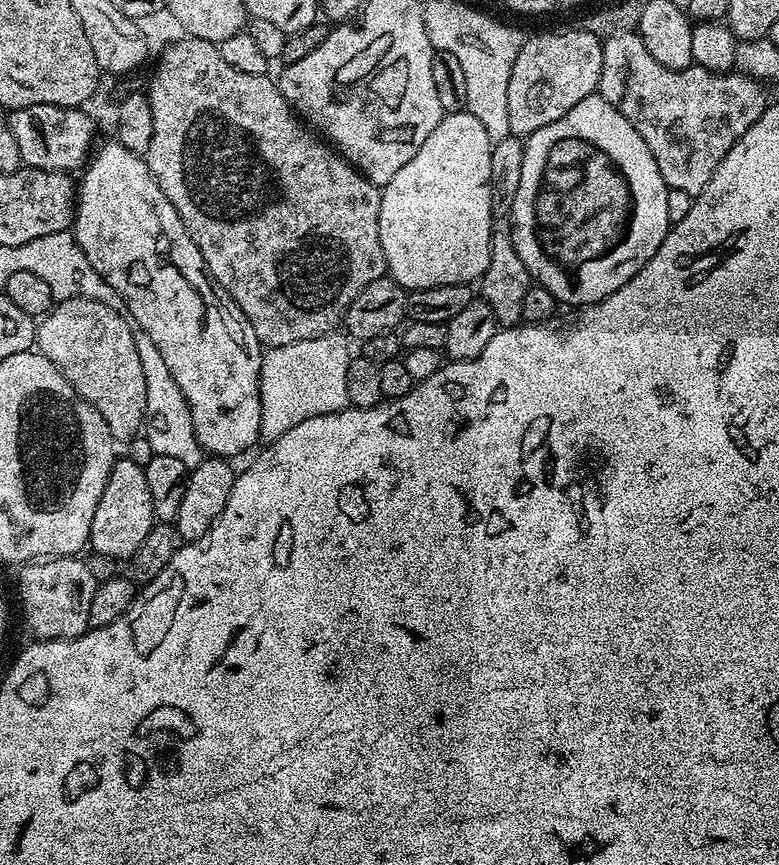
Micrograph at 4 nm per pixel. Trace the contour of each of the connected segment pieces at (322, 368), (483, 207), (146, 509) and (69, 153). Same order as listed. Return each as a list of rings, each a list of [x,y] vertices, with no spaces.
[[[339,331],[294,342],[290,346],[267,349],[260,361],[260,435],[271,442],[286,434],[298,422],[325,416],[349,407],[346,394],[346,366],[349,341]]]
[[[467,110],[463,112],[449,112],[443,120],[434,126],[430,138],[418,146],[418,154],[390,178],[390,182],[383,185],[380,194],[380,209],[378,210],[378,238],[382,242],[386,272],[391,279],[395,280],[401,288],[411,290],[413,288],[429,288],[430,286],[446,286],[447,284],[472,284],[479,281],[484,275],[486,266],[490,262],[490,246],[492,245],[492,179],[490,178],[490,154],[494,141],[490,134],[486,134],[486,126],[474,118]]]
[[[127,458],[117,459],[110,470],[106,490],[102,490],[98,510],[94,510],[94,522],[90,522],[90,548],[108,560],[131,561],[134,550],[142,546],[155,520],[156,515],[150,502],[150,486],[146,486],[143,467]]]
[[[35,104],[34,106],[26,106],[25,108],[14,108],[8,112],[8,125],[10,126],[10,134],[14,134],[14,142],[18,142],[18,154],[20,155],[21,165],[38,168],[42,172],[63,172],[67,173],[68,168],[77,168],[77,170],[83,169],[87,165],[90,159],[90,153],[93,151],[94,143],[92,139],[96,136],[96,124],[91,120],[90,117],[84,113],[83,107],[78,108],[67,108],[66,106],[54,106],[53,104]]]

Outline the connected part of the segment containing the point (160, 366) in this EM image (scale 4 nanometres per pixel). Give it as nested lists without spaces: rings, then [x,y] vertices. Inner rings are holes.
[[[140,334],[136,337],[136,345],[138,346],[138,358],[142,362],[142,374],[146,376],[143,439],[150,442],[155,455],[178,458],[178,462],[182,462],[185,470],[191,470],[201,459],[202,449],[192,429],[192,419],[186,398],[178,382],[170,378],[170,370],[166,370],[166,364],[162,362],[162,354],[158,354],[154,342],[150,342],[150,338]]]

